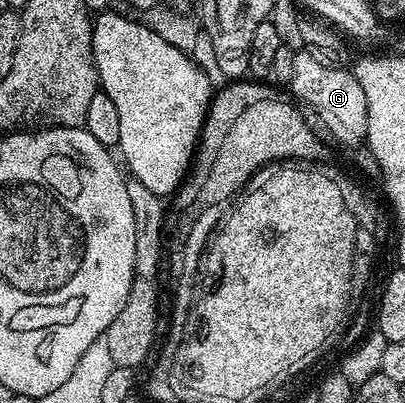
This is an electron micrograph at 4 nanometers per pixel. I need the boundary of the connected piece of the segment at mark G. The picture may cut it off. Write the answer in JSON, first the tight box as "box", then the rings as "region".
{"box":[288,51,368,146],"region":[[[295,51],[288,88],[289,91],[294,91],[293,99],[299,105],[307,109],[310,107],[318,115],[319,122],[330,131],[331,141],[339,140],[342,144],[354,144],[353,146],[361,145],[365,141],[368,130],[368,102],[364,100],[363,87],[360,82],[356,82],[349,67],[324,66],[316,62],[310,52]]]}

